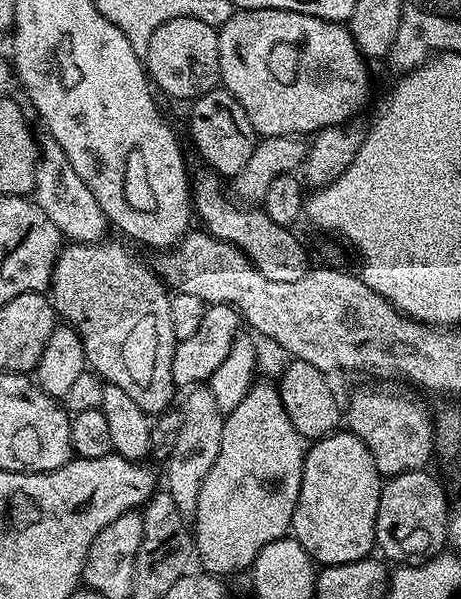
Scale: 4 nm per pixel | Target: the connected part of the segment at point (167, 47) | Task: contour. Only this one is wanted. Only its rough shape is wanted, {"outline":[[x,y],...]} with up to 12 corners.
{"outline":[[173,17],[149,37],[160,92],[200,99],[221,83],[218,30]]}

